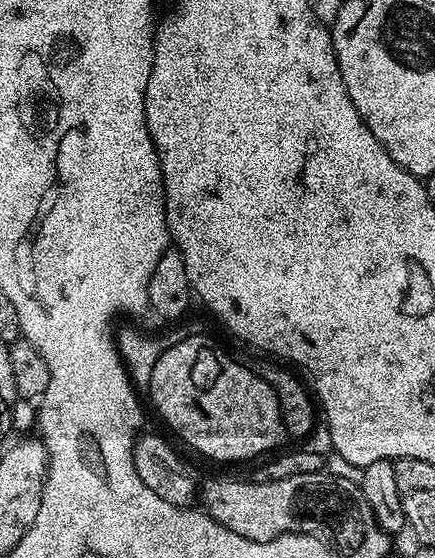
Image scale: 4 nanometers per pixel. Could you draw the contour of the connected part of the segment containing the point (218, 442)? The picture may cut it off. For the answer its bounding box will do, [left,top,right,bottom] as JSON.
[149,335,285,463]

